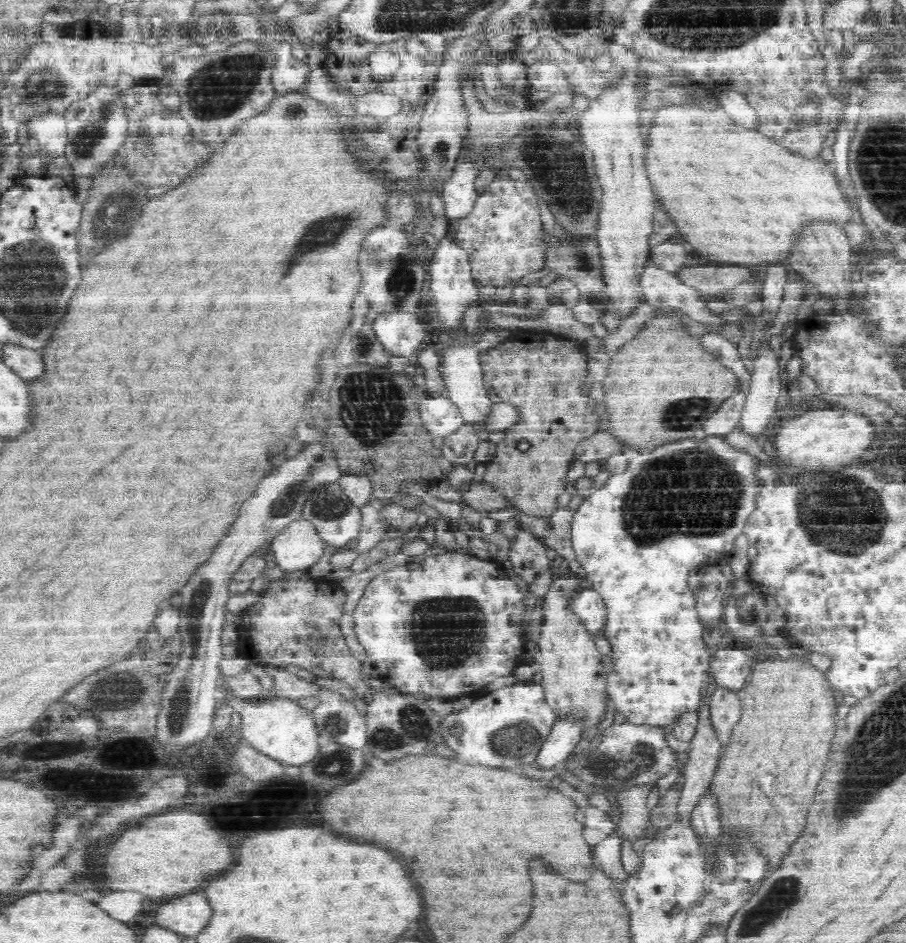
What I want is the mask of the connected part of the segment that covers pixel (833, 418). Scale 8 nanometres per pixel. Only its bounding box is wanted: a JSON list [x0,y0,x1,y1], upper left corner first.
[774,405,876,468]

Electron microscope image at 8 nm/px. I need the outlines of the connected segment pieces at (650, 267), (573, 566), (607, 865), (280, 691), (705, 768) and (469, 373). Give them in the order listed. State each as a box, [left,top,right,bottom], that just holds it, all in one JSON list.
[[641,263,731,337],[516,505,585,577],[594,822,631,882],[266,670,323,698],[677,698,723,818],[440,327,512,429]]

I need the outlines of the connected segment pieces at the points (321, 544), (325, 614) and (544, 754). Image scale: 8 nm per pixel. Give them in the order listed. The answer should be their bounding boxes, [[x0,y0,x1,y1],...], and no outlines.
[[269,519,326,572],[238,577,370,697],[534,719,582,770]]

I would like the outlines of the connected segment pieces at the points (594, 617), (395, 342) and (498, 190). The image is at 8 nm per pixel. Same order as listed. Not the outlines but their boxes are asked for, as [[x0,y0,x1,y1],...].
[[566,587,606,638],[374,312,430,357],[446,174,552,291]]

